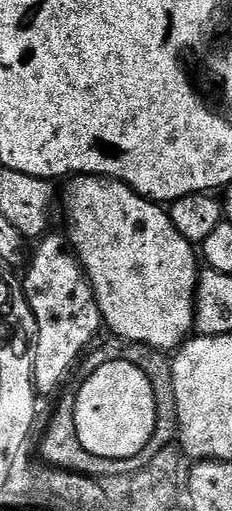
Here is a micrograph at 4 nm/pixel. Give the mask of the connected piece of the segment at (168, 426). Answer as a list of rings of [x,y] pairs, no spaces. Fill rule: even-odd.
[[[69,391],[56,403],[55,410],[52,411],[51,418],[47,421],[47,430],[44,431],[43,438],[39,441],[39,453],[41,455],[39,457],[45,465],[93,478],[125,475],[137,471],[141,467],[145,467],[145,463],[149,463],[149,459],[153,459],[153,455],[157,455],[157,451],[161,451],[165,446],[176,440],[179,431],[177,409],[173,405],[164,406],[156,406],[155,430],[149,439],[149,443],[137,456],[129,459],[105,459],[104,457],[93,457],[90,453],[83,452],[77,435],[77,423],[75,422],[75,393]]]

